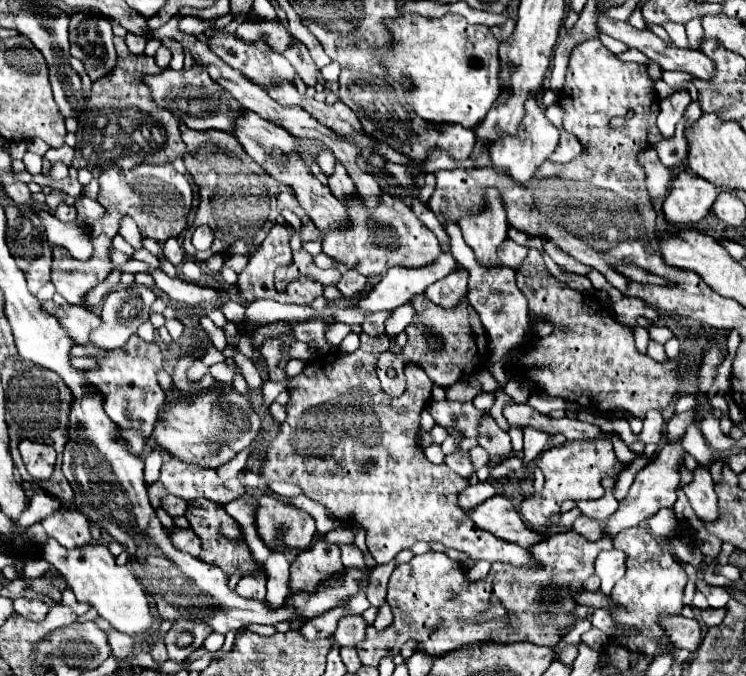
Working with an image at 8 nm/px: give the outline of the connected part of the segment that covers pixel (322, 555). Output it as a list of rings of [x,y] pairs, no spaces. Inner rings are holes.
[[[317,540],[311,548],[303,550],[291,560],[289,568],[289,594],[315,594],[317,586],[333,576],[343,576],[341,550],[337,544]]]

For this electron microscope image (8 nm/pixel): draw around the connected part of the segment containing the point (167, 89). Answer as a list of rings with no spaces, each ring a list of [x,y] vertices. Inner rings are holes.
[[[201,66],[183,70],[179,74],[175,74],[175,70],[171,70],[171,68],[167,68],[167,70],[161,70],[159,74],[143,76],[143,82],[151,88],[151,98],[157,104],[157,108],[165,108],[165,110],[173,112],[177,120],[181,120],[185,126],[189,126],[193,130],[211,130],[213,128],[213,130],[229,132],[231,120],[235,120],[233,104],[239,108],[239,102],[235,98],[231,98],[227,94],[227,90],[223,90],[221,86],[211,82],[209,74]],[[177,80],[185,82],[185,86],[181,86],[179,90],[177,90]]]

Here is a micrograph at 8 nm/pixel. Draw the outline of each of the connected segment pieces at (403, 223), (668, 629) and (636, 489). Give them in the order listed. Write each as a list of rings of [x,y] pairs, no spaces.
[[[381,188],[379,206],[375,210],[365,208],[359,192],[351,194],[349,198],[349,224],[345,228],[325,232],[323,252],[327,256],[347,264],[347,268],[355,268],[363,276],[383,276],[383,272],[387,272],[393,266],[419,268],[423,264],[431,264],[431,260],[439,256],[441,244],[435,238],[435,234],[429,228],[425,228],[413,214],[413,210],[389,190]]]
[[[663,616],[659,620],[661,628],[665,630],[667,638],[677,646],[689,652],[697,650],[701,644],[701,626],[695,618],[685,616]]]
[[[679,442],[675,444],[665,444],[659,452],[657,458],[653,462],[649,462],[643,470],[637,472],[633,486],[629,488],[629,494],[619,502],[619,508],[613,516],[607,518],[607,522],[603,524],[603,534],[607,538],[615,538],[623,528],[631,528],[631,526],[639,526],[641,522],[645,522],[647,518],[651,518],[653,514],[657,514],[661,508],[673,508],[675,500],[677,500],[677,486],[679,486],[679,466],[683,462],[683,454],[685,450],[681,448]]]

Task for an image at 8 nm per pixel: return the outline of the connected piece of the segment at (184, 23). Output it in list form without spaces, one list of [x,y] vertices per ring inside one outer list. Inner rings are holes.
[[[188,16],[179,22],[179,28],[186,34],[197,35],[213,28],[213,20],[205,21],[198,16]]]

